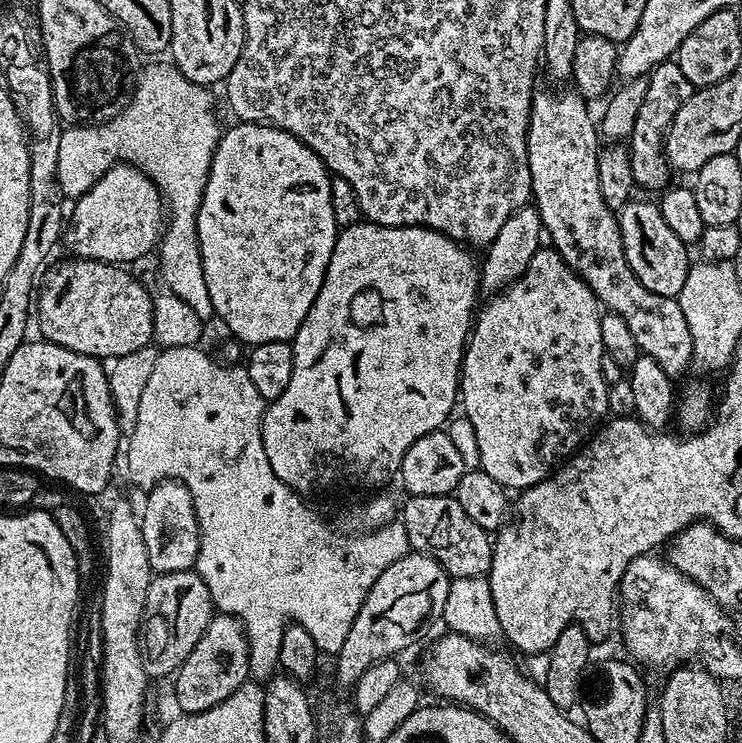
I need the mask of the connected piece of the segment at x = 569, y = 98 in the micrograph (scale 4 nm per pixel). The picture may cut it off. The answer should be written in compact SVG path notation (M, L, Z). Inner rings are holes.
M575 90L569 92L540 92L533 91L532 109L530 110L530 118L528 119L528 165L530 166L530 174L532 175L532 200L534 207L538 210L540 220L544 223L544 232L550 239L551 247L556 249L556 253L560 255L565 262L573 268L590 286L590 290L600 301L601 305L607 311L618 314L622 318L622 322L626 322L626 326L630 326L630 334L634 334L634 342L638 342L641 353L650 358L654 358L654 362L658 362L658 366L670 378L676 378L679 372L684 372L693 363L692 358L692 339L690 338L690 328L686 326L686 318L682 315L682 306L679 299L669 298L667 296L659 296L650 290L646 290L646 286L642 286L642 282L638 282L638 278L634 274L634 270L630 270L630 262L626 262L624 257L624 247L622 246L622 234L620 233L620 221L617 213L610 206L606 206L606 202L602 198L602 190L598 190L598 124L588 113L585 97L581 96Z

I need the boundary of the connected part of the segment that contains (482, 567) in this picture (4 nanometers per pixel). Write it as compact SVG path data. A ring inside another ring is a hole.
M455 495L411 496L402 504L402 523L406 530L409 549L413 553L436 559L452 580L458 578L487 577L492 561L493 537L489 529L478 526L466 510L456 501Z

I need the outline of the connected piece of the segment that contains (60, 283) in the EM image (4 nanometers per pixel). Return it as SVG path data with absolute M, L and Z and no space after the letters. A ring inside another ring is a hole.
M69 259L57 268L49 267L39 285L38 295L34 300L35 311L37 313L40 311L39 335L52 344L69 348L78 354L97 358L105 358L104 356L115 358L151 345L153 343L154 310L152 309L152 295L148 293L147 287L143 283L139 284L127 272L129 269L119 263Z

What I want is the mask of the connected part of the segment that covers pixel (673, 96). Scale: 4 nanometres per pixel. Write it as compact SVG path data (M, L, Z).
M676 62L657 64L647 77L646 98L642 98L642 110L638 110L638 119L634 121L634 130L628 135L626 147L630 158L632 183L637 189L659 193L669 187L668 172L670 165L664 157L664 134L674 114L682 106L687 96L692 95L694 87L683 77Z

